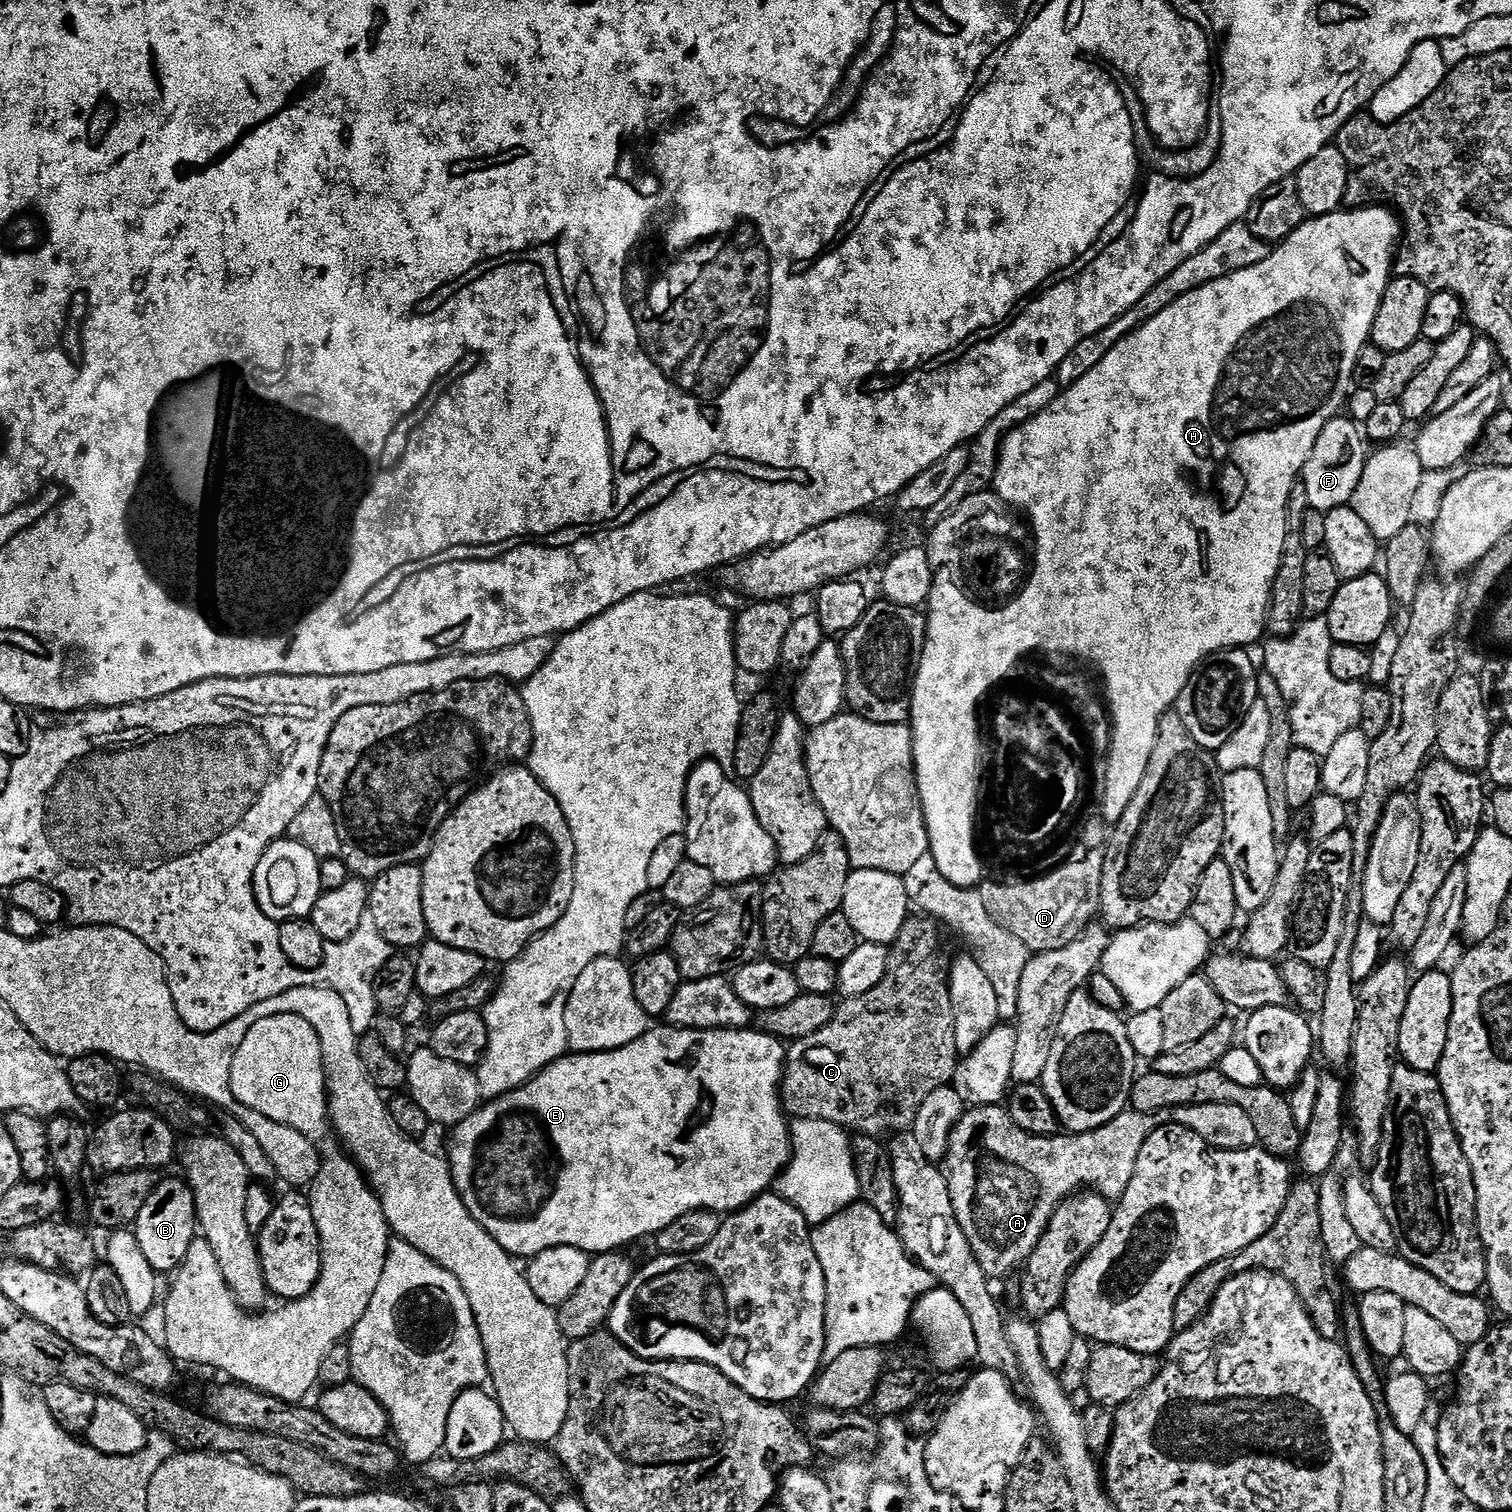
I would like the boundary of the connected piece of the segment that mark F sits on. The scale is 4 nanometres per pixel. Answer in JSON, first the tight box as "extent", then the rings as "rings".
{"extent":[1302,414,1369,514],"rings":[[[1341,414],[1326,422],[1322,434],[1318,434],[1318,442],[1314,442],[1314,450],[1310,450],[1310,458],[1302,473],[1309,509],[1313,513],[1327,514],[1330,510],[1349,507],[1358,490],[1358,482],[1362,482],[1362,470],[1369,455],[1364,429],[1351,416]]]}

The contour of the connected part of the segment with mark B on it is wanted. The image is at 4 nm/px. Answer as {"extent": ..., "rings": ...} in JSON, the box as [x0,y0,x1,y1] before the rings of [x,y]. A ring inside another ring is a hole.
{"extent":[134,1179,198,1274],"rings":[[[161,1179],[154,1194],[146,1198],[146,1206],[142,1206],[142,1214],[138,1214],[134,1231],[138,1246],[142,1246],[142,1254],[146,1254],[146,1262],[150,1262],[152,1269],[158,1274],[175,1273],[186,1258],[186,1250],[190,1250],[190,1242],[198,1236],[192,1189],[183,1179]]]}

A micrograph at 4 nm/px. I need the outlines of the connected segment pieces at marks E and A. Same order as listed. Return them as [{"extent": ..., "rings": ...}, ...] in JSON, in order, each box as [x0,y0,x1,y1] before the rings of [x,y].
[{"extent":[446,1026,792,1258],"rings":[[[663,1026],[664,1028],[649,1027],[646,1034],[642,1034],[642,1038],[638,1038],[634,1042],[630,1042],[621,1048],[615,1048],[609,1052],[578,1052],[575,1054],[565,1054],[553,1064],[547,1064],[537,1076],[527,1080],[522,1086],[518,1086],[514,1090],[510,1090],[501,1096],[493,1096],[487,1102],[481,1103],[476,1111],[470,1113],[467,1118],[451,1129],[452,1132],[452,1149],[446,1152],[446,1159],[452,1170],[452,1181],[458,1190],[458,1194],[462,1198],[462,1202],[466,1206],[466,1210],[470,1210],[470,1214],[474,1218],[474,1222],[478,1222],[478,1226],[482,1226],[482,1230],[486,1230],[486,1234],[490,1234],[490,1238],[494,1238],[494,1242],[498,1242],[498,1246],[502,1246],[512,1255],[513,1258],[531,1258],[542,1254],[551,1248],[558,1246],[574,1246],[578,1250],[595,1254],[597,1252],[614,1252],[617,1250],[627,1249],[627,1244],[632,1244],[635,1240],[644,1240],[654,1238],[662,1230],[666,1230],[666,1226],[670,1226],[674,1222],[678,1222],[678,1218],[682,1218],[682,1214],[687,1212],[719,1212],[721,1214],[731,1214],[739,1208],[744,1208],[751,1200],[757,1200],[758,1197],[764,1195],[775,1185],[781,1172],[784,1171],[788,1161],[792,1159],[792,1133],[790,1131],[790,1120],[784,1110],[784,1105],[780,1099],[780,1082],[784,1078],[784,1061],[786,1059],[786,1048],[781,1041],[774,1036],[769,1036],[763,1030],[749,1030],[748,1028],[673,1028],[671,1026]]]},{"extent":[942,1104,1260,1278],"rings":[[[1199,1104],[1167,1108],[1161,1112],[1126,1110],[1118,1114],[1118,1118],[1106,1122],[1106,1126],[1098,1126],[1089,1132],[1054,1136],[1035,1136],[1022,1130],[1010,1118],[1007,1107],[969,1107],[950,1134],[948,1154],[942,1164],[946,1169],[950,1202],[954,1202],[958,1226],[962,1226],[962,1234],[966,1234],[974,1250],[978,1266],[982,1266],[982,1270],[990,1278],[996,1278],[1010,1275],[1019,1264],[1020,1267],[1027,1265],[1030,1254],[1034,1254],[1034,1246],[1038,1246],[1042,1234],[1048,1228],[1049,1218],[1068,1196],[1091,1189],[1099,1196],[1107,1198],[1109,1202],[1120,1200],[1122,1194],[1126,1194],[1126,1186],[1130,1186],[1130,1178],[1134,1178],[1134,1166],[1138,1166],[1138,1154],[1142,1154],[1146,1138],[1150,1138],[1156,1128],[1167,1124],[1186,1126],[1191,1132],[1202,1137],[1211,1149],[1246,1150],[1255,1148],[1260,1143],[1258,1130],[1254,1130],[1250,1114],[1246,1114],[1246,1110],[1242,1110],[1242,1106],[1237,1104]]]}]

